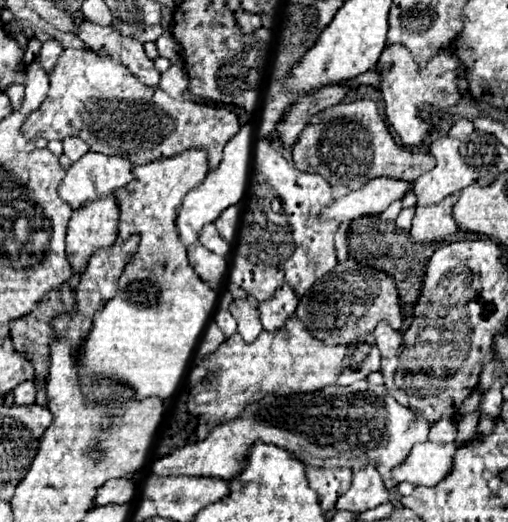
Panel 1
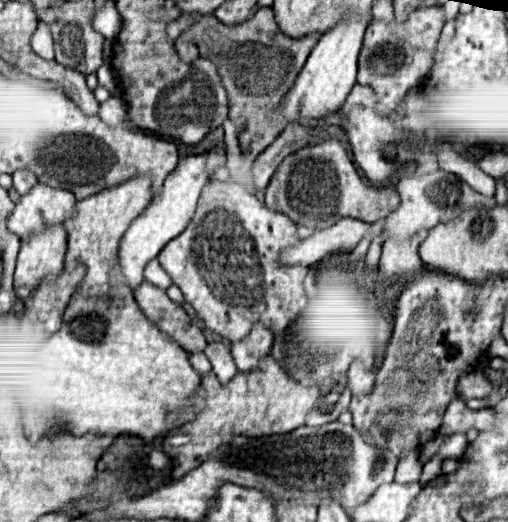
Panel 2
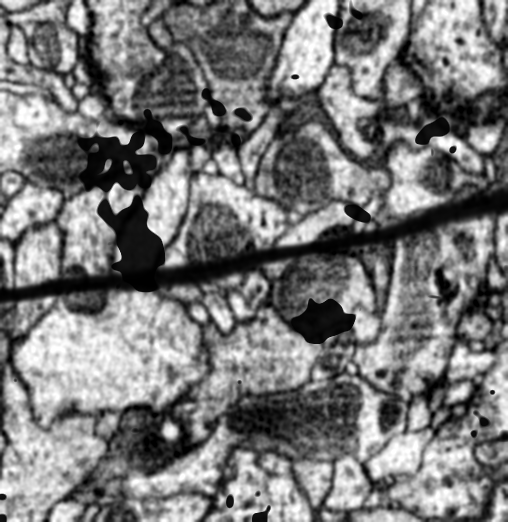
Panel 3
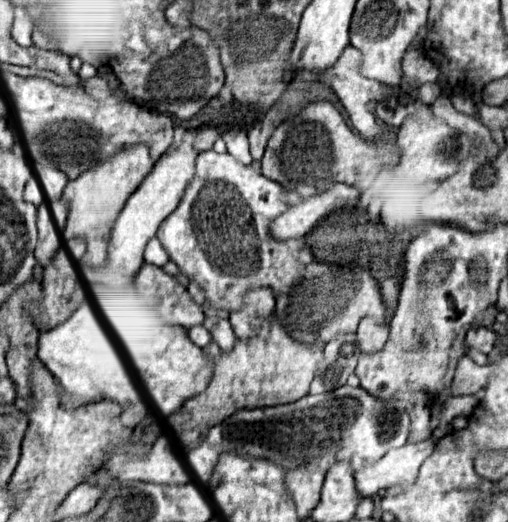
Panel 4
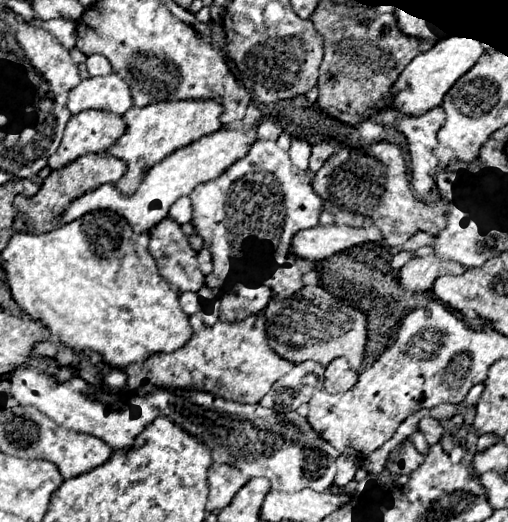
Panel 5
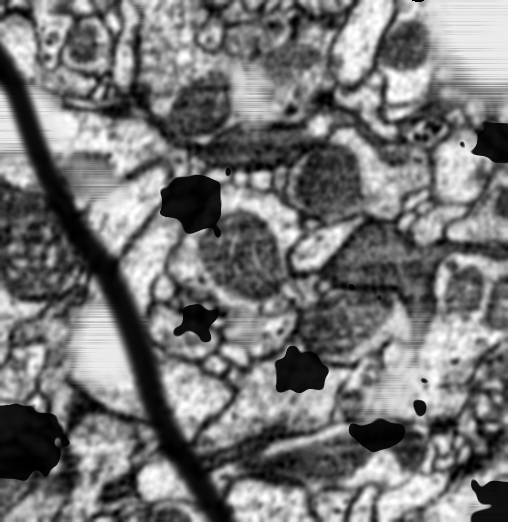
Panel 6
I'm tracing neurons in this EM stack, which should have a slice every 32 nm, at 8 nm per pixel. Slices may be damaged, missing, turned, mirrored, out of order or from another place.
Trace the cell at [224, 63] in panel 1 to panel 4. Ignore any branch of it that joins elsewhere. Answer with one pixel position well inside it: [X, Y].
[177, 72]

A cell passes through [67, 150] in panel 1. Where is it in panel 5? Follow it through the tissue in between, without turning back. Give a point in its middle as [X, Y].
[97, 66]

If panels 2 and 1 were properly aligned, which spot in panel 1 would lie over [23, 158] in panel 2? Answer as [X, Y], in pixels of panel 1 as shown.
[75, 124]

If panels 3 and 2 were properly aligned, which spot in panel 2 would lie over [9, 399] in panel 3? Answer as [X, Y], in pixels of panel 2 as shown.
[2, 415]

